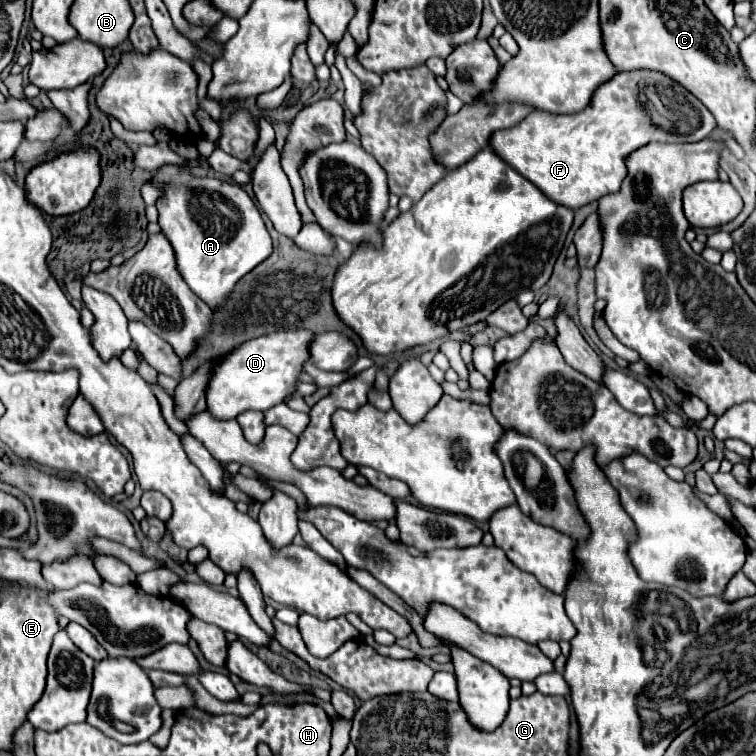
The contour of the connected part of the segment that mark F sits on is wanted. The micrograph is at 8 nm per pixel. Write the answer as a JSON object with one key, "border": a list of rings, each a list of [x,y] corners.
{"border":[[[632,70],[632,72],[618,72],[610,80],[606,80],[604,86],[598,86],[590,104],[576,114],[556,116],[546,112],[532,112],[516,126],[496,130],[494,136],[490,138],[490,148],[508,166],[514,166],[518,174],[522,174],[534,186],[538,186],[538,190],[544,192],[544,196],[548,196],[552,202],[576,210],[606,194],[614,194],[620,188],[622,178],[626,176],[624,158],[630,152],[638,150],[640,146],[658,140],[668,144],[698,142],[704,140],[714,128],[716,120],[712,112],[682,84],[674,82],[672,78],[656,70]]]}

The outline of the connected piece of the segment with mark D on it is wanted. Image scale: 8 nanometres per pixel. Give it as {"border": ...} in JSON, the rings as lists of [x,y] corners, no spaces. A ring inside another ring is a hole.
{"border":[[[280,330],[246,340],[230,350],[230,354],[222,354],[218,366],[214,366],[214,378],[206,386],[206,410],[214,418],[230,420],[246,410],[264,412],[286,400],[294,390],[302,362],[308,360],[308,344],[312,338],[314,334],[308,330]]]}

